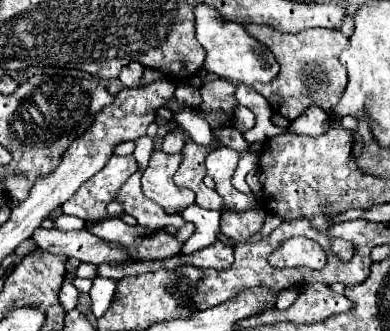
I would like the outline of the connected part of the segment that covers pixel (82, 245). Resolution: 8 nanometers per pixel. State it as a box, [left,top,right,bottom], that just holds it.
[31,228,131,264]

